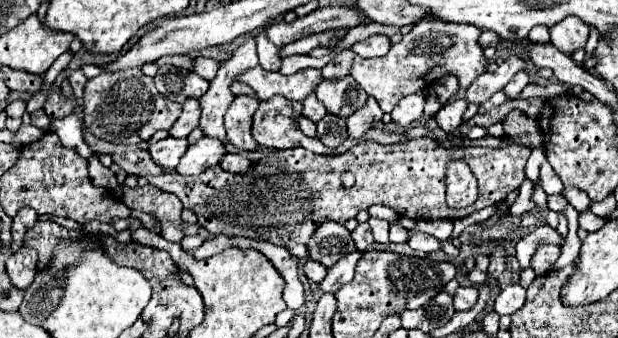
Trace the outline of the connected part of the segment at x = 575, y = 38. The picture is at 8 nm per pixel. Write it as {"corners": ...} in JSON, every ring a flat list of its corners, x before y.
{"corners":[[567,17,555,27,549,29,551,33,551,43,563,51,565,55,573,55,577,49,583,49,589,37,589,27,577,19,577,17]]}

